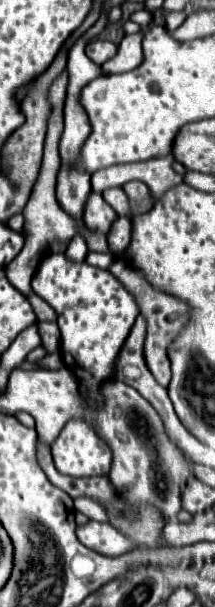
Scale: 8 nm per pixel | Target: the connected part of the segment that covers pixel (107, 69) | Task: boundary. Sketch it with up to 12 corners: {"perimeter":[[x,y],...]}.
{"perimeter":[[142,31],[126,35],[102,75],[126,73],[142,63]]}

